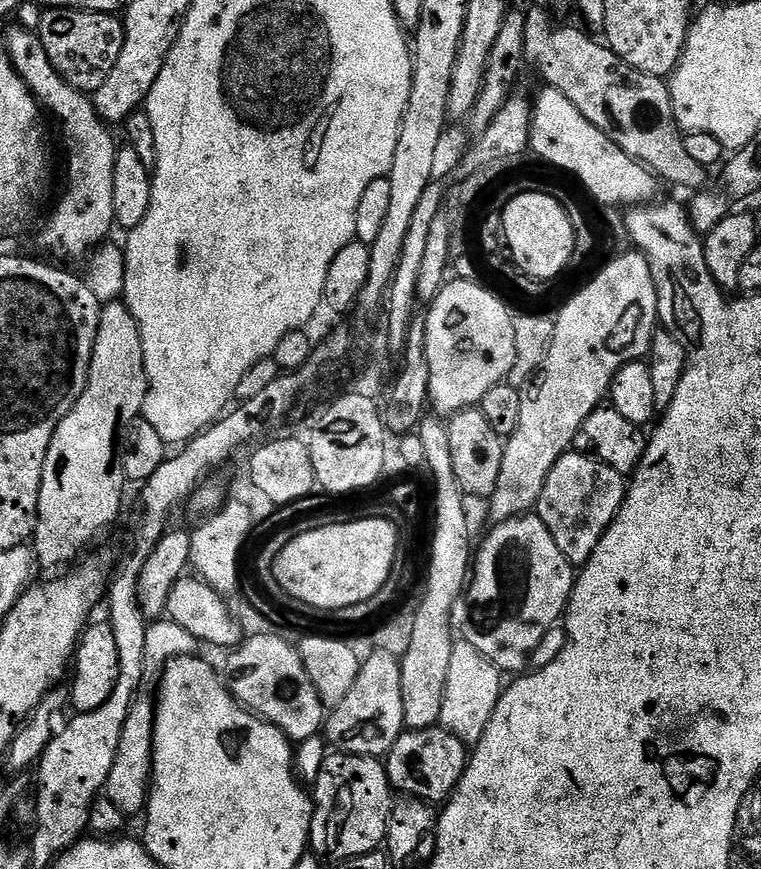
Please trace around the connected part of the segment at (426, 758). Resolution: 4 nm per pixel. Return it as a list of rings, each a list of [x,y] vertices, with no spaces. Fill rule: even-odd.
[[[443,726],[405,730],[388,751],[386,757],[388,781],[392,783],[397,793],[405,797],[444,802],[455,792],[458,782],[468,768],[469,759],[469,745]]]

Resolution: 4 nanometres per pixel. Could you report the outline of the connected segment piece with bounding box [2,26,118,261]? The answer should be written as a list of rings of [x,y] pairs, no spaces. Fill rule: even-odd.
[[[19,26],[5,34],[2,46],[12,59],[12,68],[26,82],[26,86],[36,97],[41,109],[48,112],[60,123],[60,136],[64,139],[64,152],[68,155],[68,185],[64,188],[64,197],[56,204],[56,209],[48,216],[44,229],[40,232],[40,244],[52,256],[64,260],[69,256],[72,260],[83,261],[93,248],[105,243],[116,224],[114,214],[114,162],[118,151],[118,143],[112,137],[113,129],[105,124],[104,119],[96,113],[92,105],[92,96],[87,92],[80,92],[70,86],[54,70],[50,58],[46,58],[46,46],[42,46],[39,35],[35,31],[28,31]]]

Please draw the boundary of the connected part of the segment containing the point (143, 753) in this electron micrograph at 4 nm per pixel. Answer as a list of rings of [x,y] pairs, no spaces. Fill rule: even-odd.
[[[160,618],[149,623],[146,630],[146,670],[142,674],[140,689],[130,706],[130,714],[126,714],[126,726],[122,726],[118,754],[114,754],[114,766],[110,766],[110,778],[106,785],[107,800],[114,802],[114,806],[118,806],[118,810],[122,810],[125,817],[132,818],[135,812],[143,813],[148,802],[160,675],[164,673],[164,667],[174,658],[193,655],[197,651],[196,648],[198,648],[197,640],[173,620]]]

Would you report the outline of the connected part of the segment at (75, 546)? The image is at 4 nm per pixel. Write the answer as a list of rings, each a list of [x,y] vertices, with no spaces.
[[[123,302],[103,305],[88,385],[56,428],[42,466],[40,519],[34,533],[34,560],[39,567],[41,564],[44,568],[63,569],[79,561],[83,552],[119,518],[126,487],[118,459],[120,428],[143,413],[147,393],[148,375],[138,322]]]

